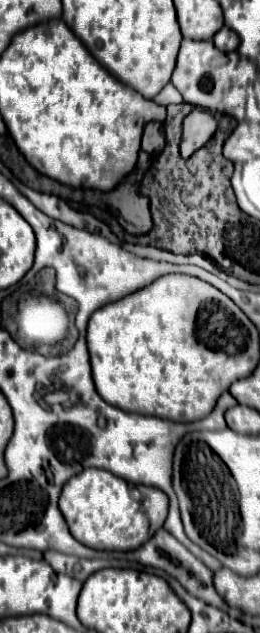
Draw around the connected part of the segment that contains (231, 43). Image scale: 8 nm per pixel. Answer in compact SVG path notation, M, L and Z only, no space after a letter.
M223 27L223 29L219 29L219 31L215 33L213 43L215 43L217 49L221 49L221 51L237 51L237 47L239 47L239 37L237 37L237 33L231 31L229 27Z

